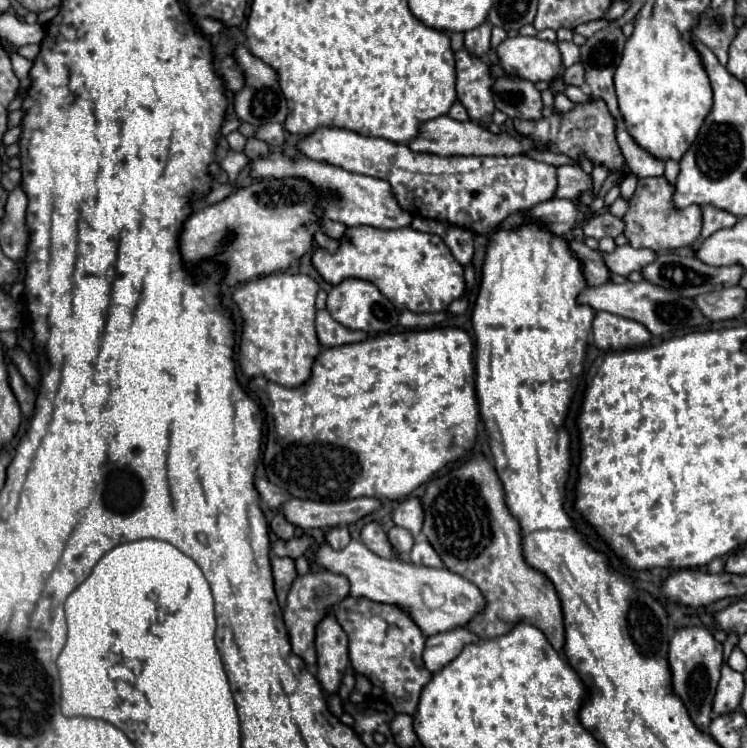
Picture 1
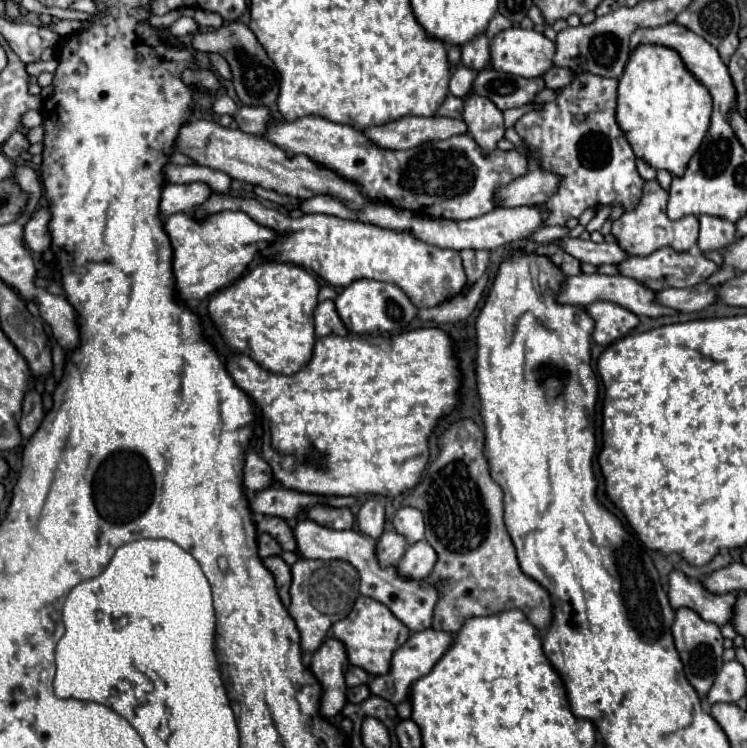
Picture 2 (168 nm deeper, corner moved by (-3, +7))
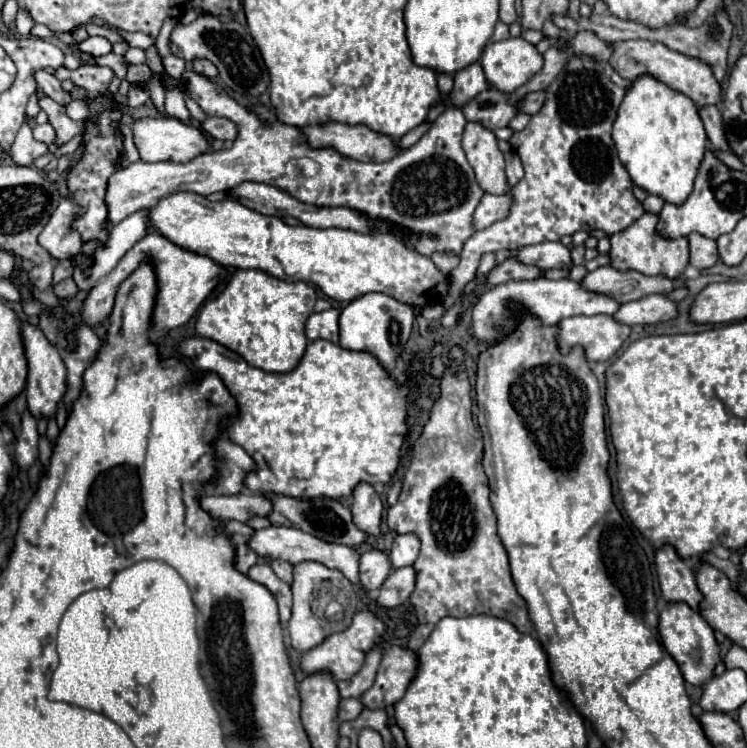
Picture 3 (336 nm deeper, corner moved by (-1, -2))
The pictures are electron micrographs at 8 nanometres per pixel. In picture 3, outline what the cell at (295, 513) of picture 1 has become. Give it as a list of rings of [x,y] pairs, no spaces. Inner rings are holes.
[[[205,493],[201,497],[201,507],[211,513],[211,517],[229,521],[237,519],[247,523],[251,517],[269,517],[273,511],[273,503],[263,495],[249,495],[249,493],[237,493],[237,495],[215,495]]]

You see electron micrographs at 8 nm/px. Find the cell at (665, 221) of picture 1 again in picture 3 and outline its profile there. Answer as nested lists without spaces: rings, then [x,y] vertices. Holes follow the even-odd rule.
[[[645,213],[641,219],[637,219],[629,229],[623,229],[615,235],[609,237],[611,241],[611,267],[619,271],[639,271],[645,275],[665,275],[665,277],[679,277],[683,269],[689,263],[689,241],[687,237],[677,237],[677,239],[667,239],[657,233],[657,215],[655,213]]]

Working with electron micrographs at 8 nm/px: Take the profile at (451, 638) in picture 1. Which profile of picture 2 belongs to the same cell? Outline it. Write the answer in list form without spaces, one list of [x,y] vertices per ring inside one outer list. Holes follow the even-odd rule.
[[[427,628],[423,632],[411,634],[409,640],[393,652],[389,674],[387,676],[385,674],[383,676],[375,676],[371,680],[371,684],[369,684],[371,694],[381,696],[381,698],[389,700],[391,704],[401,704],[409,696],[411,684],[415,680],[419,680],[419,676],[425,676],[427,672],[431,672],[431,668],[435,666],[435,660],[439,660],[439,656],[443,656],[443,652],[451,646],[451,640],[453,640],[451,634],[439,632],[439,630],[433,630],[433,628]]]

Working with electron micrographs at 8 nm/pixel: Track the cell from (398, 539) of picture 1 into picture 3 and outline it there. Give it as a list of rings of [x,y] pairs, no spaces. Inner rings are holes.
[[[371,549],[367,553],[361,553],[361,561],[359,561],[361,575],[359,577],[361,577],[361,585],[367,591],[379,589],[391,569],[393,567],[391,567],[391,559],[387,553],[383,553],[379,549]]]

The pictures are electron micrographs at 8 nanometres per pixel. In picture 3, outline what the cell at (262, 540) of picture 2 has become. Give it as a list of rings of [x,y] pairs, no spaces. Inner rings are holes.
[[[235,537],[235,549],[237,549],[237,561],[235,561],[235,567],[237,567],[241,573],[247,573],[253,565],[259,563],[257,553],[245,543],[243,537]]]

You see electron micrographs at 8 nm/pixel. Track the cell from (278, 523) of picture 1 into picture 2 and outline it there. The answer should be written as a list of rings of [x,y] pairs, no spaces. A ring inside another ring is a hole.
[[[263,516],[263,518],[257,522],[257,530],[259,530],[259,532],[267,532],[267,534],[271,534],[283,550],[297,554],[297,544],[295,544],[293,532],[291,532],[289,524],[287,524],[283,518]]]

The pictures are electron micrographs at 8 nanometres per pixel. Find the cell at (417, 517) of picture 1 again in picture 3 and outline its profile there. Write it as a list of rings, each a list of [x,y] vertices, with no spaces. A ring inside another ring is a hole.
[[[415,533],[395,535],[393,549],[391,549],[391,561],[393,561],[395,569],[413,565],[417,555],[419,555],[419,537]]]

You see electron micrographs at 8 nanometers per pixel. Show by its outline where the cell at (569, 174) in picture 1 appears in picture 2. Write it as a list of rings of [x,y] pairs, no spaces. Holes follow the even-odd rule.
[[[531,168],[527,174],[511,180],[507,186],[497,188],[495,202],[501,208],[517,208],[517,206],[529,206],[545,202],[549,196],[557,192],[559,176]]]

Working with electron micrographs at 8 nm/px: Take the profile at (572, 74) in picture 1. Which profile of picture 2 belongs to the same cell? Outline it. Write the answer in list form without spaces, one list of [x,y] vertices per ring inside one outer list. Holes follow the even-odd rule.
[[[551,68],[543,74],[543,80],[545,80],[545,86],[551,88],[551,90],[557,90],[557,88],[563,88],[565,84],[571,82],[571,70],[567,68]]]

